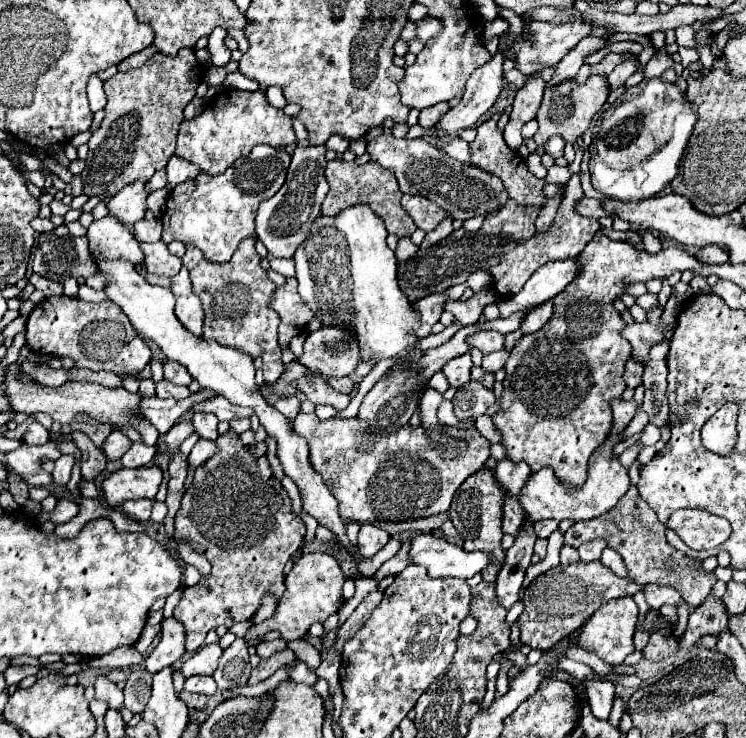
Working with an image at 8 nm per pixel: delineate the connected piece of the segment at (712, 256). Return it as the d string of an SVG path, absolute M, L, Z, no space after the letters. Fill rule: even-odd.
M706 246L696 254L696 258L704 264L724 264L728 262L728 252L720 246Z

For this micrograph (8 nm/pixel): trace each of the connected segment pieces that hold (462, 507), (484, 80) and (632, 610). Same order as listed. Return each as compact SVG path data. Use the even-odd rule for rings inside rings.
M482 468L474 476L470 476L462 482L462 488L458 488L458 492L454 494L454 504L448 510L452 524L462 534L462 540L464 540L462 548L486 550L486 552L494 554L494 564L490 564L490 568L486 568L482 572L484 582L496 580L496 574L498 574L500 564L506 554L500 546L500 540L502 540L502 500L504 498L506 498L506 490L502 488L502 484L496 482L494 472Z
M498 52L486 62L486 66L478 68L468 78L462 102L456 108L450 108L442 116L442 120L436 124L440 130L444 130L448 136L456 136L458 130L476 126L480 116L488 108L492 108L492 104L496 102L496 98L502 90L504 60L506 60L506 56L502 52Z
M624 596L624 598L614 598L608 604L604 604L598 612L594 612L594 616L582 626L582 632L578 636L578 644L582 648L592 650L594 654L598 654L604 662L616 666L622 664L622 660L634 652L634 628L636 628L636 620L638 620L638 604Z

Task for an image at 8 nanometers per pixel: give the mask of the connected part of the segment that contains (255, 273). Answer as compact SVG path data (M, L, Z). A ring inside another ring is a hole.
M256 238L242 240L240 248L226 264L206 260L200 248L194 248L194 244L186 244L182 264L188 268L194 292L202 300L206 340L216 340L222 346L238 348L252 358L260 356L264 360L264 378L266 382L274 384L284 372L282 350L278 344L280 316L270 308L270 298L274 296L276 286L268 278L266 270L262 270L254 244Z

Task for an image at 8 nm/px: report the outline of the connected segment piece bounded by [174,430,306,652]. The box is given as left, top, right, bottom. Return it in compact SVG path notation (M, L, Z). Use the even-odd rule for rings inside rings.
M232 430L220 434L216 444L218 452L210 460L206 460L206 464L200 464L196 468L194 480L186 488L182 506L176 514L176 538L188 540L196 550L204 552L204 556L212 562L212 574L208 578L202 578L200 584L184 588L184 596L180 604L174 608L174 618L186 630L188 652L200 650L210 630L218 626L232 628L242 620L250 620L256 614L260 600L266 592L272 592L276 598L280 598L286 590L284 586L286 562L300 548L306 534L302 518L292 512L290 496L270 470L270 464L266 460L266 444L260 442L254 448L246 448L240 442L240 436L234 434Z

